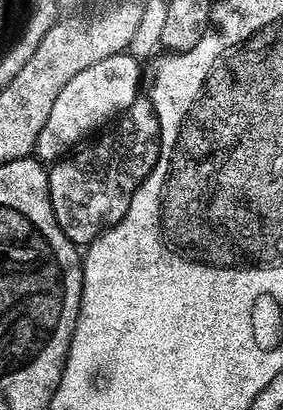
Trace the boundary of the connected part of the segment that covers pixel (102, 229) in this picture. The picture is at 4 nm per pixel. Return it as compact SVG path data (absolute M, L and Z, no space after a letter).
M137 99L131 103L126 112L117 118L115 133L102 131L93 139L86 139L77 147L70 149L65 156L53 162L48 169L48 191L50 206L56 215L56 223L66 238L79 247L85 247L105 233L128 211L128 203L138 184L152 171L158 162L158 120L148 99Z

